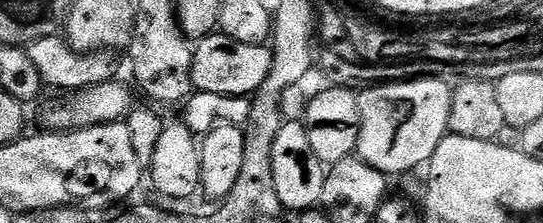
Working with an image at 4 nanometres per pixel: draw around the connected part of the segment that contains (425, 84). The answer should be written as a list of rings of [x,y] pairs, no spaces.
[[[415,78],[414,81],[388,82],[374,85],[358,94],[360,100],[360,140],[356,151],[357,157],[364,159],[372,168],[382,174],[406,174],[417,166],[425,167],[436,148],[442,143],[450,128],[450,113],[454,92],[449,81],[440,78]]]

